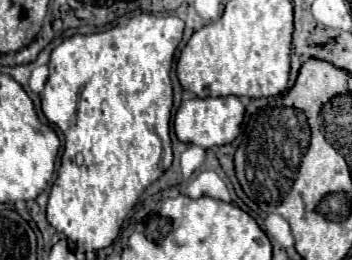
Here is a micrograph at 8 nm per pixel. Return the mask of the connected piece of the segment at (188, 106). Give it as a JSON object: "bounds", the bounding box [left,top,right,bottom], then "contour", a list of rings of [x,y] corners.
{"bounds":[175,96,245,148],"contour":[[[221,96],[221,98],[191,98],[185,100],[175,114],[175,134],[185,144],[195,144],[201,148],[225,146],[235,140],[243,122],[245,108],[237,96]]]}

